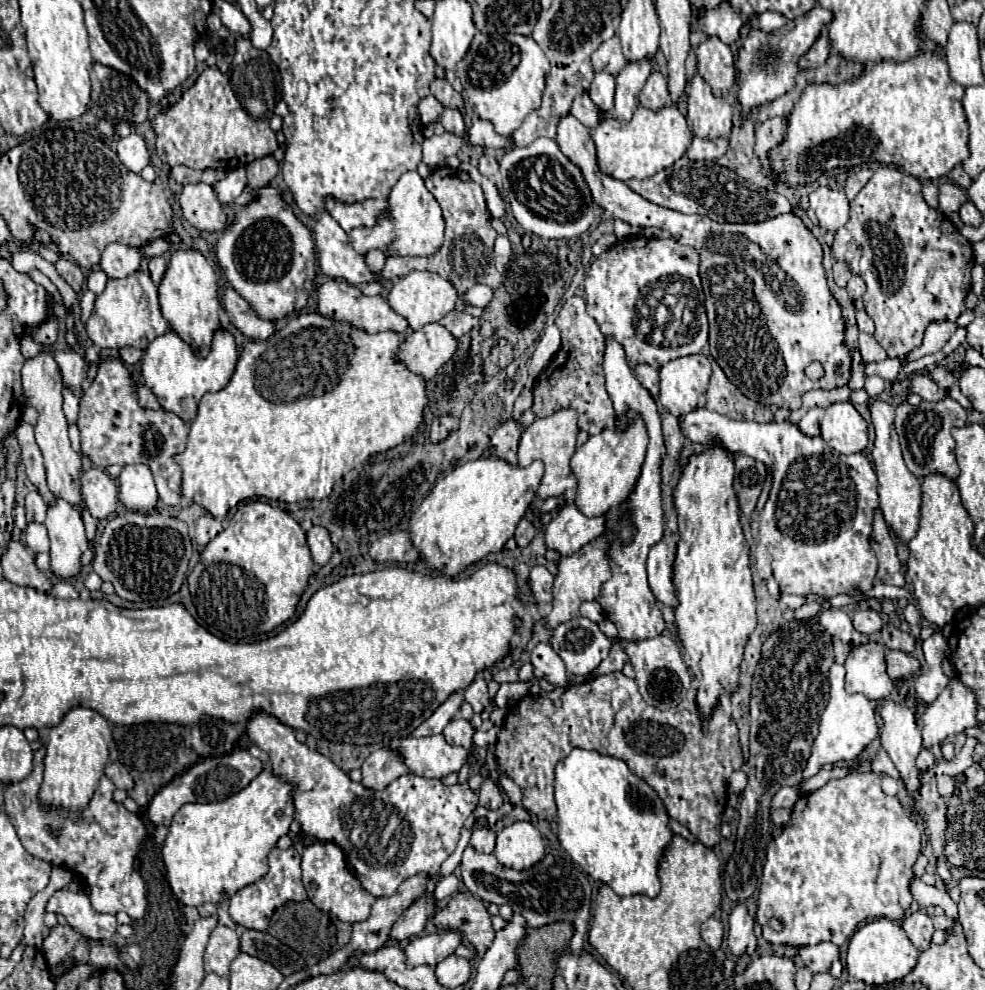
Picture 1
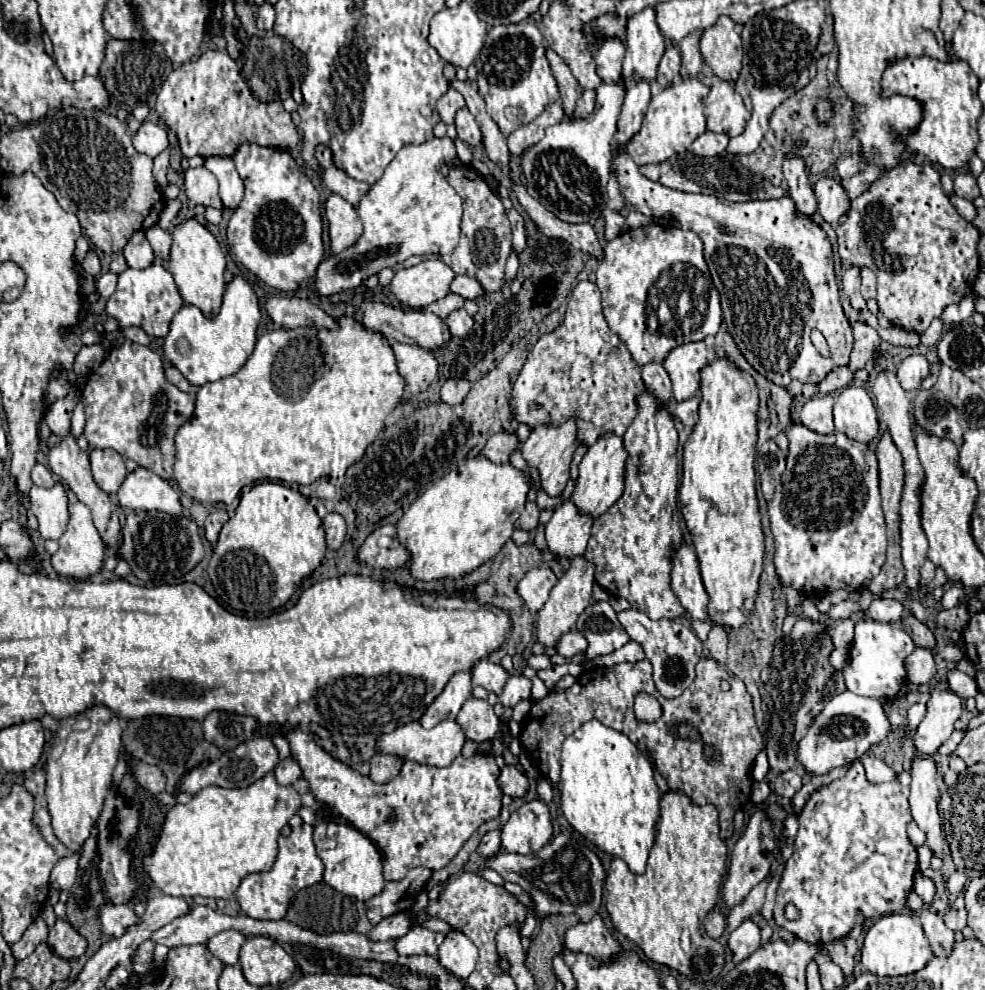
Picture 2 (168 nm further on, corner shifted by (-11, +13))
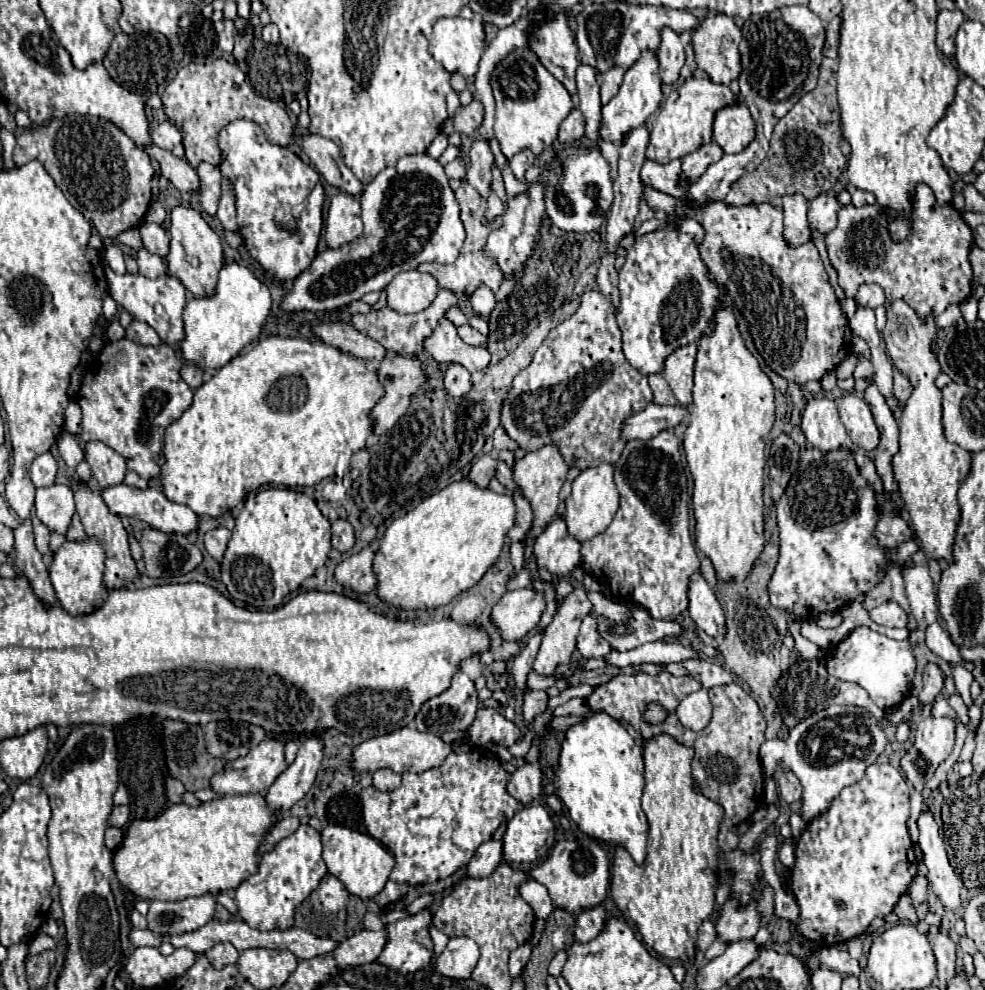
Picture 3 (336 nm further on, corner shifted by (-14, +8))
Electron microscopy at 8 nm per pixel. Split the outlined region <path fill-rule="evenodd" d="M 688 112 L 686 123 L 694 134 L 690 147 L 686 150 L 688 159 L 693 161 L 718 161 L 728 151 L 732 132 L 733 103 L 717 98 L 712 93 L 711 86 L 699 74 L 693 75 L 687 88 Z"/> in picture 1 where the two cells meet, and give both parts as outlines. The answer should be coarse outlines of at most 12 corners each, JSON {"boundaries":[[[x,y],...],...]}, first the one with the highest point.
{"boundaries":[[[699,74],[687,88],[686,123],[702,139],[730,138],[733,103]],[[694,136],[686,155],[693,161],[718,161],[728,138]]]}

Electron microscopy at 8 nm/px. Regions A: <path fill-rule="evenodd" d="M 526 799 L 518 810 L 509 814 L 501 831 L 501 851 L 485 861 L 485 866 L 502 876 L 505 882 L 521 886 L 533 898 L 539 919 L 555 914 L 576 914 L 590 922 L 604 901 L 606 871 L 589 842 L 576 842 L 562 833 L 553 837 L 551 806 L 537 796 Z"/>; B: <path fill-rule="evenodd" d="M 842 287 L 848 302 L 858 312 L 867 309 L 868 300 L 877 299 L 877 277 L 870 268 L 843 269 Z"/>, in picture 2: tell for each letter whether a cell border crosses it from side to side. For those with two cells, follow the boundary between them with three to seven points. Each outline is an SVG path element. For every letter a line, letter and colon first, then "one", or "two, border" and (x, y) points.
A: two, border (552, 836), (545, 845), (532, 853), (513, 853), (503, 848), (501, 849)
B: two, border (861, 269), (860, 293), (867, 300)

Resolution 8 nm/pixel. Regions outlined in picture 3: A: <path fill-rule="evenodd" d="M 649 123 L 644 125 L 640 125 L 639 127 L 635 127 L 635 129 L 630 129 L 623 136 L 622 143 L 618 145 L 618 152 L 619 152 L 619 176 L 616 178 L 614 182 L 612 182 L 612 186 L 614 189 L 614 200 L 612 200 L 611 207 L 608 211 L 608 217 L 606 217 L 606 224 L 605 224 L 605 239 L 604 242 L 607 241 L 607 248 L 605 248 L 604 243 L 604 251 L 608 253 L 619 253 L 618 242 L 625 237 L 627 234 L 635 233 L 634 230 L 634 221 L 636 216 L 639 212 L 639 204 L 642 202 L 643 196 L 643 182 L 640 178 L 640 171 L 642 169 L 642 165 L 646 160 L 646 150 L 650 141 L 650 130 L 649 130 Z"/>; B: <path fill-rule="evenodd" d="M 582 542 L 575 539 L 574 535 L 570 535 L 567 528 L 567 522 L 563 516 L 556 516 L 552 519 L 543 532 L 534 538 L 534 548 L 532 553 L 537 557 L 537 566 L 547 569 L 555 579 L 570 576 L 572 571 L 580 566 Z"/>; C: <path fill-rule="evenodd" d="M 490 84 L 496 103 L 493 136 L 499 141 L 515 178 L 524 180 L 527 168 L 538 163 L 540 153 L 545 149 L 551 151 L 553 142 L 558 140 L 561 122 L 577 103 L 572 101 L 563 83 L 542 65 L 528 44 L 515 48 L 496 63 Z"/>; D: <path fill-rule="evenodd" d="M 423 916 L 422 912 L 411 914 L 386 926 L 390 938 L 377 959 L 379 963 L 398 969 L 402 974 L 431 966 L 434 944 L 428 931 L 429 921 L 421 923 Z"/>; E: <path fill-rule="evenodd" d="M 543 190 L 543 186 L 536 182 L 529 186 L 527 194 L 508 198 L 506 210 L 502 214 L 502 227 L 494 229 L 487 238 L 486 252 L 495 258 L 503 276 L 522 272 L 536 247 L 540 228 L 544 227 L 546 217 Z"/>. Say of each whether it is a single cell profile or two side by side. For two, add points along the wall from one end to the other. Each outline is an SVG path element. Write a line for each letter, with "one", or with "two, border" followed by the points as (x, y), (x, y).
A: one
B: one
C: two, border (538, 157), (528, 148), (523, 148), (509, 160)
D: one
E: one

